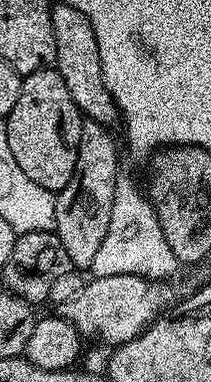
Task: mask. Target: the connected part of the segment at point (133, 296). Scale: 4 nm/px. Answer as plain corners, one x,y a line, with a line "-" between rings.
138,275
94,277
86,282
80,297
61,304
60,314
84,337
95,335
109,345
127,343
163,314
162,306
174,295
170,285
166,281
151,281

